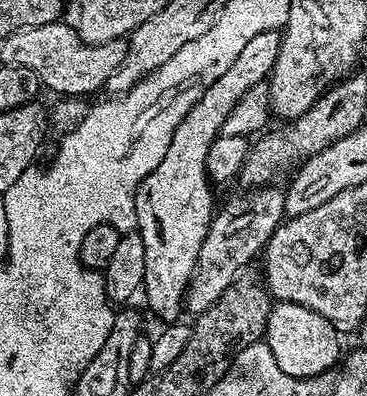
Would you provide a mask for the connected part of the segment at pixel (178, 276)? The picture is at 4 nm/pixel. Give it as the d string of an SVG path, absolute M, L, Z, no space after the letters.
M276 30L261 31L254 39L249 39L245 51L237 55L233 67L221 75L201 95L201 99L181 119L177 131L173 131L173 143L165 151L165 159L145 175L145 179L135 192L135 206L139 220L137 232L145 245L145 275L141 288L142 296L147 296L147 305L163 320L175 323L180 320L179 312L185 309L185 298L189 279L195 270L197 255L201 255L201 243L211 226L211 218L217 212L215 197L211 194L213 182L207 176L206 155L223 128L229 111L237 107L237 99L249 91L249 87L262 85L270 78L277 63L282 36Z

